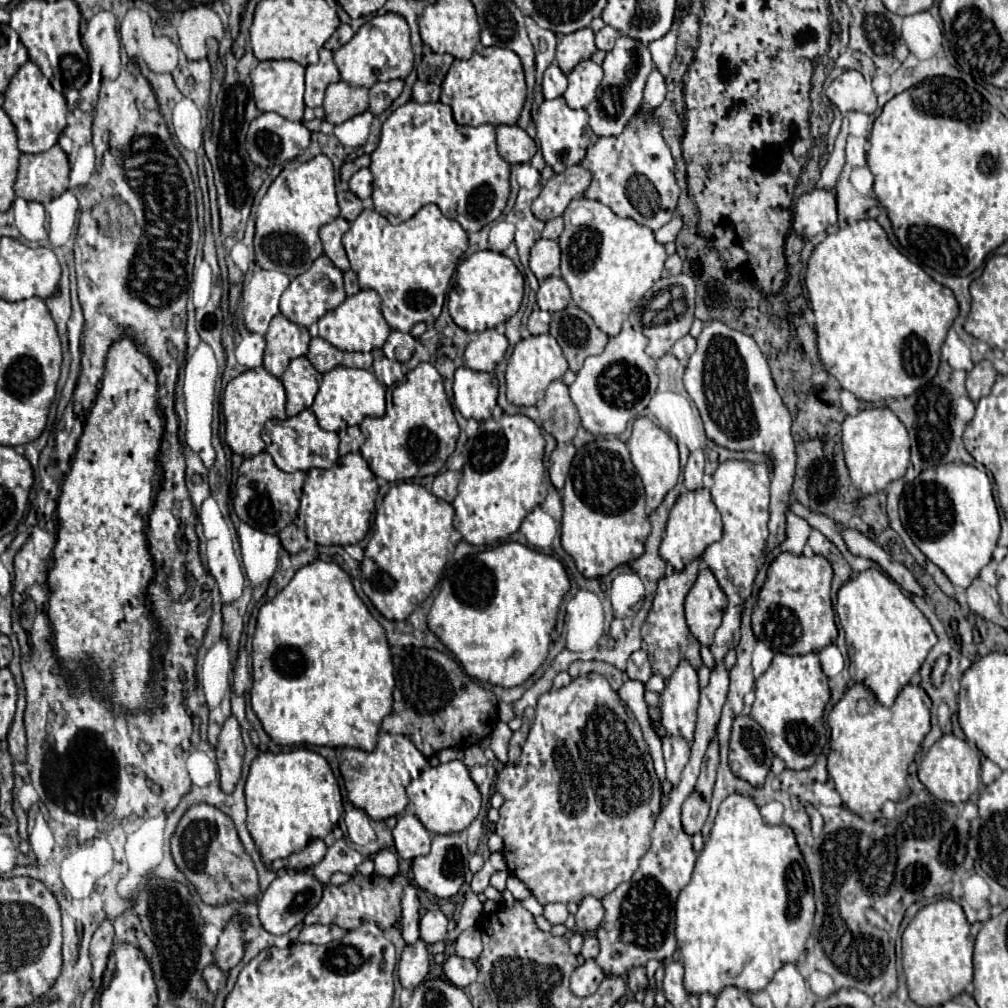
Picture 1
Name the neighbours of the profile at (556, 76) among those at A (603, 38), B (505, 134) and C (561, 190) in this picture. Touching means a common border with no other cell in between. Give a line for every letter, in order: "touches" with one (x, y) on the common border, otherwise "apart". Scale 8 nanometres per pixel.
A: apart
B: apart
C: apart

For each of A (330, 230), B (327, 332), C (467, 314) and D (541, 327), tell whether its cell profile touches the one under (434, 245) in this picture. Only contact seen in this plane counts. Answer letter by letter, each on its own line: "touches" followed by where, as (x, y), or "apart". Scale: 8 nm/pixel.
A: touches (344, 246)
B: touches (380, 306)
C: touches (453, 276)
D: apart

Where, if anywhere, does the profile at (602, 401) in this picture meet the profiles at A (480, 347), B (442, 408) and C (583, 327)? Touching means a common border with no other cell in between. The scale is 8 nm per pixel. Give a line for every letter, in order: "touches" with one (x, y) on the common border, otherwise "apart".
A: apart
B: apart
C: touches (594, 354)

